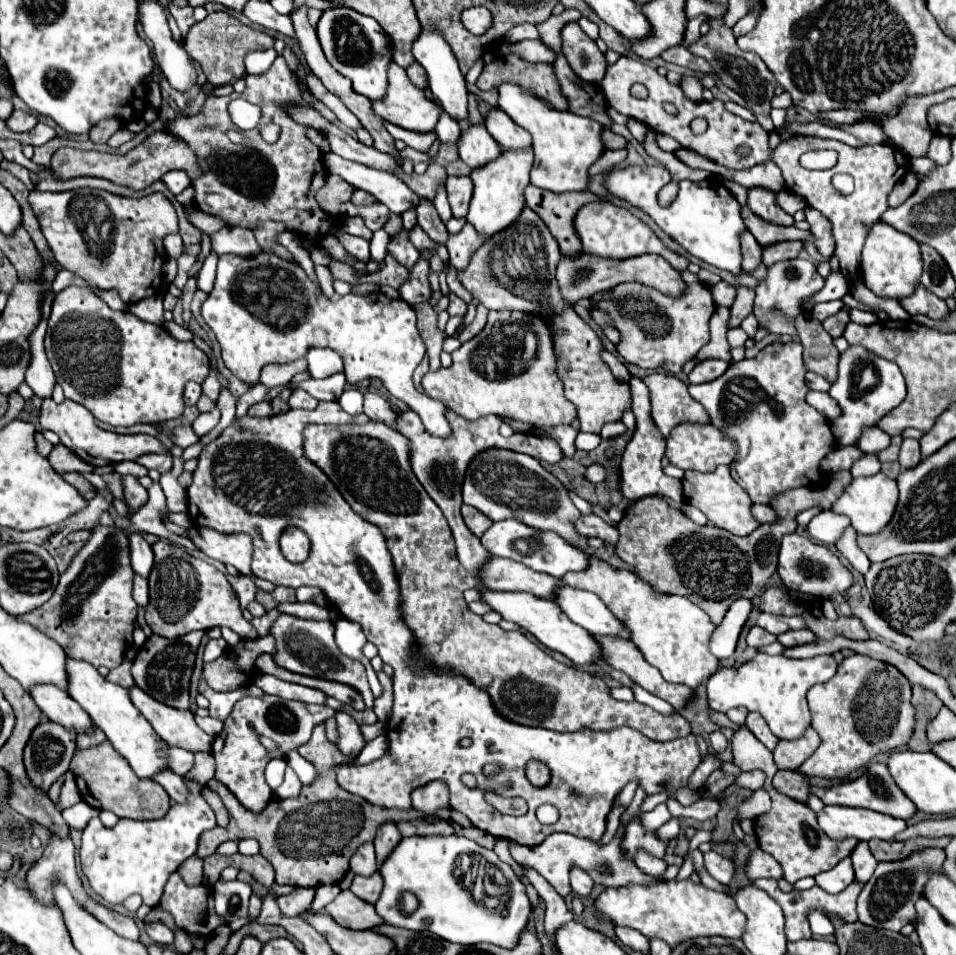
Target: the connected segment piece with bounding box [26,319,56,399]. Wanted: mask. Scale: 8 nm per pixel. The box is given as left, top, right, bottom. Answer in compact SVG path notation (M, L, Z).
M42 319L36 325L36 329L30 333L30 355L32 357L30 357L30 365L28 365L28 371L26 371L28 385L42 399L52 395L52 389L54 389L54 383L56 383L50 361L48 361L46 351L44 351L46 327L48 327L48 319Z

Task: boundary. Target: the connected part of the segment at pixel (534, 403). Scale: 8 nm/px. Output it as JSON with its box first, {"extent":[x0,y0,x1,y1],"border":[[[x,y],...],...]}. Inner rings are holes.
{"extent":[422,311,576,425],"border":[[[490,311],[486,327],[468,343],[464,343],[458,351],[452,353],[452,367],[438,369],[436,373],[428,373],[422,379],[426,395],[438,401],[444,401],[446,407],[464,415],[466,419],[478,419],[484,415],[512,417],[520,421],[528,421],[532,425],[562,425],[570,423],[576,417],[574,405],[564,397],[562,381],[556,373],[556,353],[554,341],[550,337],[550,325],[546,317],[522,313],[522,311]]]}

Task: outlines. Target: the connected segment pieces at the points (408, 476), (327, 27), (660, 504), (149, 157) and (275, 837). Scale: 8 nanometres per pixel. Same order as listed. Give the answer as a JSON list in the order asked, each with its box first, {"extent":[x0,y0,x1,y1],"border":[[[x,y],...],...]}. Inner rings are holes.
[{"extent":[304,421,692,741],"border":[[[368,421],[366,425],[358,423],[346,423],[346,425],[306,425],[304,433],[304,453],[306,457],[318,465],[328,479],[336,485],[336,489],[342,493],[342,497],[348,501],[348,505],[366,521],[378,525],[386,539],[386,547],[390,549],[394,571],[398,575],[400,583],[400,609],[402,619],[406,627],[412,631],[412,653],[426,659],[428,663],[448,669],[468,677],[478,689],[484,689],[492,705],[502,717],[508,717],[508,721],[514,721],[518,725],[526,727],[544,727],[552,731],[578,731],[582,727],[588,729],[614,729],[628,725],[632,729],[638,729],[652,741],[670,741],[684,737],[692,731],[690,723],[680,715],[662,715],[654,711],[648,705],[642,705],[638,701],[616,701],[610,697],[608,685],[594,673],[584,671],[580,667],[566,667],[546,655],[540,647],[536,647],[524,633],[520,631],[504,631],[500,625],[486,623],[480,615],[474,615],[468,609],[468,603],[464,601],[462,593],[464,589],[478,587],[476,577],[462,569],[456,549],[452,531],[446,525],[446,517],[442,515],[440,507],[428,497],[420,481],[410,469],[410,443],[406,437],[390,429],[388,425],[382,425],[380,421]]]},{"extent":[316,7,392,101],"border":[[[334,7],[322,13],[316,31],[326,59],[334,69],[338,69],[338,73],[342,73],[354,83],[356,93],[372,101],[378,101],[386,95],[386,89],[388,89],[386,69],[388,69],[388,63],[392,61],[392,53],[390,53],[388,37],[382,33],[382,27],[378,25],[378,21],[366,15],[360,15],[350,7]]]},{"extent":[616,471,850,625],"border":[[[850,471],[832,473],[826,489],[790,489],[774,497],[772,507],[778,513],[778,521],[772,525],[760,525],[748,537],[736,537],[720,527],[696,525],[692,523],[678,507],[668,505],[662,497],[646,497],[632,503],[624,519],[618,523],[618,545],[616,555],[634,567],[634,573],[652,585],[656,593],[664,595],[682,595],[688,597],[694,605],[704,609],[710,615],[710,621],[718,625],[730,603],[736,599],[752,599],[762,591],[778,565],[778,549],[782,535],[794,533],[798,523],[796,515],[804,509],[820,505],[830,509],[838,495],[844,493],[850,483]],[[642,519],[644,519],[644,545],[642,545]]]},{"extent":[50,131,202,191],"border":[[[156,131],[156,133],[148,135],[140,145],[136,145],[126,155],[112,155],[112,153],[100,153],[100,151],[80,151],[80,149],[72,149],[72,147],[62,147],[52,155],[52,161],[50,161],[50,171],[54,173],[54,177],[58,181],[66,181],[66,179],[74,179],[74,177],[102,177],[102,179],[108,179],[116,185],[124,185],[124,187],[130,187],[136,191],[152,185],[164,173],[174,171],[174,169],[188,173],[190,179],[196,179],[202,175],[202,171],[198,167],[198,157],[190,151],[190,147],[184,141],[180,141],[164,131]]]},{"extent":[196,725,450,887],"border":[[[318,725],[312,733],[312,739],[302,745],[298,749],[298,753],[310,761],[316,767],[316,779],[312,785],[304,785],[300,795],[294,799],[272,799],[270,805],[262,811],[262,813],[250,813],[248,809],[242,809],[240,802],[220,781],[210,779],[206,785],[216,791],[220,795],[220,799],[224,801],[228,813],[230,813],[230,825],[226,829],[222,827],[214,827],[206,833],[202,833],[200,843],[198,843],[198,851],[196,855],[200,859],[216,853],[218,845],[224,841],[230,841],[230,835],[238,835],[238,837],[254,837],[260,843],[260,855],[266,857],[274,871],[276,871],[276,883],[278,885],[292,885],[292,887],[318,887],[318,885],[332,885],[338,883],[346,871],[350,869],[348,861],[352,857],[352,853],[358,849],[358,845],[372,841],[376,835],[376,829],[382,823],[398,823],[402,819],[424,819],[424,817],[438,817],[444,821],[450,821],[450,809],[440,809],[438,813],[422,813],[416,809],[408,809],[408,811],[400,811],[400,809],[386,809],[386,807],[376,807],[368,801],[364,801],[358,795],[352,795],[344,789],[340,789],[340,785],[336,783],[334,775],[332,775],[332,765],[336,765],[338,761],[354,761],[354,755],[342,755],[334,743],[330,743],[326,739],[326,731],[324,725]],[[316,833],[342,833],[340,837],[346,837],[342,841],[338,841],[336,847],[332,847],[332,841],[336,841],[334,837],[326,837],[320,835],[316,837]]]}]

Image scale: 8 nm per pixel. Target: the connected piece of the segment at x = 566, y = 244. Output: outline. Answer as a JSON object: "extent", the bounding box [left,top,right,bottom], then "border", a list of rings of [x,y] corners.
{"extent":[524,185,598,255],"border":[[[528,185],[524,189],[524,197],[526,197],[526,205],[534,213],[538,213],[542,221],[550,227],[552,235],[560,245],[562,255],[574,255],[578,253],[578,249],[582,249],[582,241],[574,229],[574,217],[582,205],[598,201],[596,195],[588,191],[556,195],[546,189]]]}

